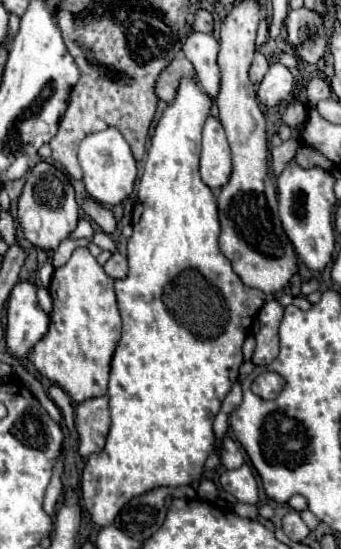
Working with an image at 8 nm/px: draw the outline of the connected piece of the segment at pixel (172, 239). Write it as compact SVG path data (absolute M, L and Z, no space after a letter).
M181 81L175 101L163 111L155 127L145 171L139 181L133 235L127 245L129 273L123 279L115 279L123 333L115 347L109 373L111 429L105 447L89 455L81 475L83 505L91 521L99 527L109 527L133 497L163 485L189 485L203 475L205 459L213 451L215 441L213 419L237 379L237 369L243 363L241 345L253 317L265 303L265 293L245 287L217 245L217 203L213 191L199 177L201 129L209 109L211 99L203 89L195 81Z

